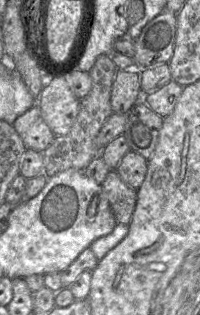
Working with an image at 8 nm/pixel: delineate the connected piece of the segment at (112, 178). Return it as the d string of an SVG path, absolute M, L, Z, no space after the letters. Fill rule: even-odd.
M116 170L109 171L101 187L117 223L129 225L136 205L137 190L126 184Z

